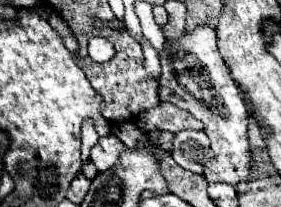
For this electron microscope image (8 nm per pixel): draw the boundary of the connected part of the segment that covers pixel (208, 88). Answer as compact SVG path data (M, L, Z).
M198 25L192 33L184 31L178 41L166 41L164 49L160 51L160 63L160 101L168 101L182 109L194 111L196 119L204 123L204 131L210 137L212 157L204 165L206 181L228 183L232 187L236 187L240 181L250 181L250 169L254 161L246 133L248 113L242 101L242 91L230 77L230 71L216 47L216 31L210 25Z

